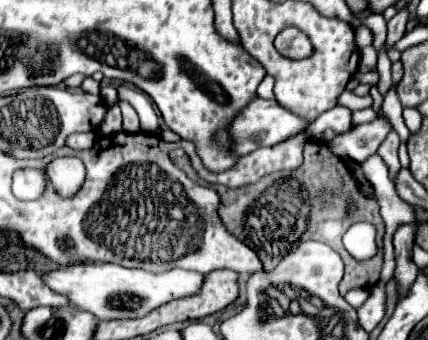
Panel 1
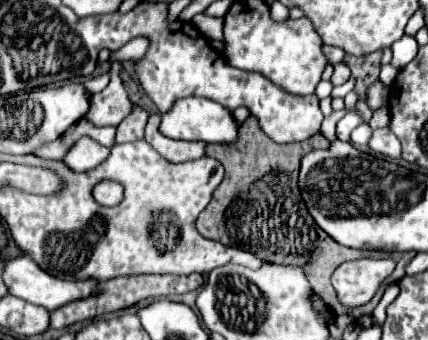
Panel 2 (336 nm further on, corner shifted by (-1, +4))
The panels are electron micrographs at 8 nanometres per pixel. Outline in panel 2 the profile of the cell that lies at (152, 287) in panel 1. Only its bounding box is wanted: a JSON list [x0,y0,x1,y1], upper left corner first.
[2,255,98,311]

